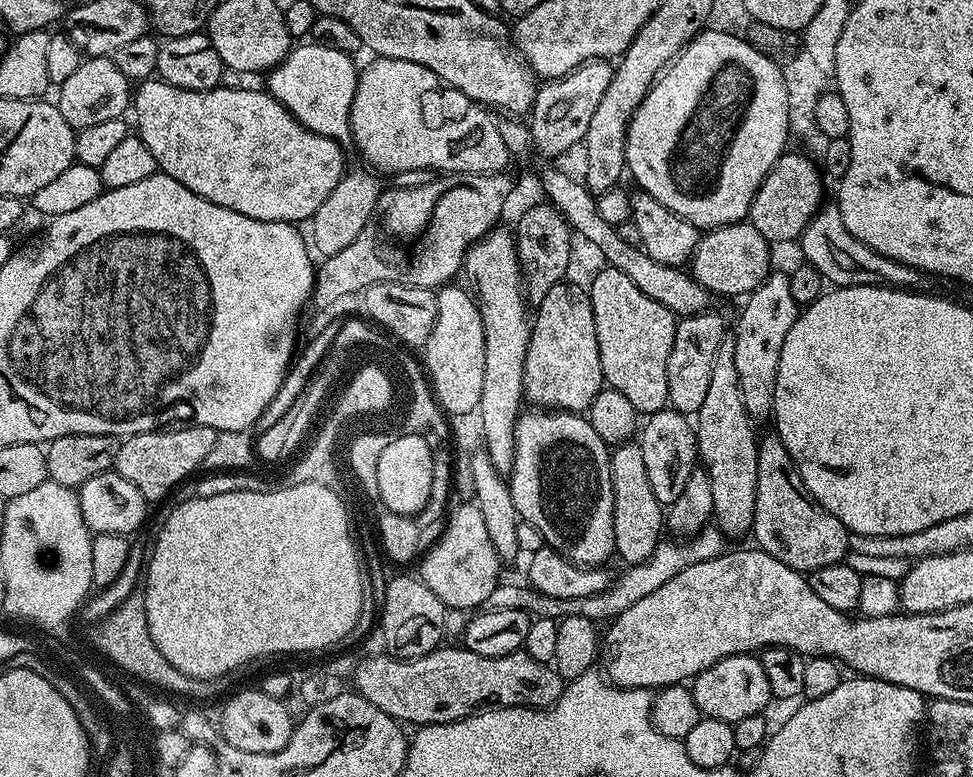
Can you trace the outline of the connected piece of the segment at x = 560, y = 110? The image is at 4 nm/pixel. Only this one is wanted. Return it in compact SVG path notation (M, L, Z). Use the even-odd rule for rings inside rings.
M588 60L565 76L541 83L536 90L527 128L531 132L531 147L544 156L560 156L584 139L606 86L610 86L614 68L607 60Z

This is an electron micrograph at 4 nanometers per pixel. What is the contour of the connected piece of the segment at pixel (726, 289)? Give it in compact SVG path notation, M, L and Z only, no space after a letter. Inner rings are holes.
M747 222L727 224L721 228L705 231L692 255L690 274L713 297L740 296L747 297L773 271L772 252L768 240L754 230L754 226Z

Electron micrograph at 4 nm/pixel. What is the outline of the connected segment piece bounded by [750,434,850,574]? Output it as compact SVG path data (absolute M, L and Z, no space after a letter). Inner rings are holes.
M775 434L761 435L758 443L758 490L754 498L754 518L750 533L755 547L762 549L770 558L778 558L796 572L805 574L822 566L841 563L849 555L849 531L820 505L806 490L790 450L782 446L782 438Z

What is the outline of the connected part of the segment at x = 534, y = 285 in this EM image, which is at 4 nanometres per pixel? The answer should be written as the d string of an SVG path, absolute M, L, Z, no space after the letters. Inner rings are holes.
M541 202L521 214L520 225L515 225L514 235L516 257L520 260L520 278L527 303L539 306L548 291L565 279L574 249L574 233L564 215L553 204Z

